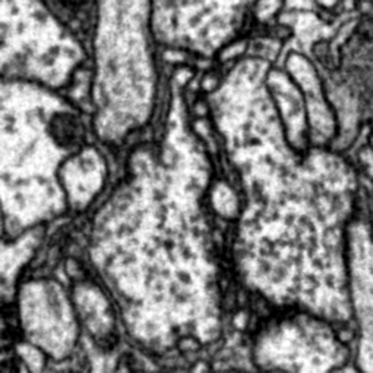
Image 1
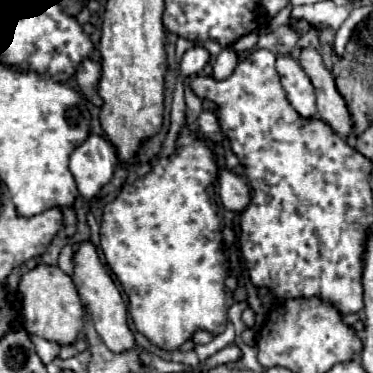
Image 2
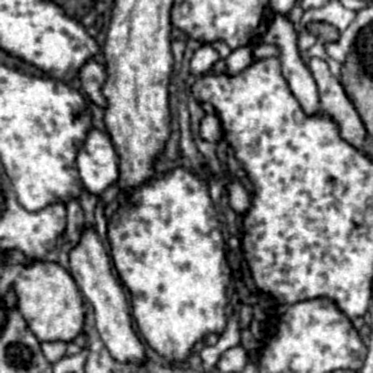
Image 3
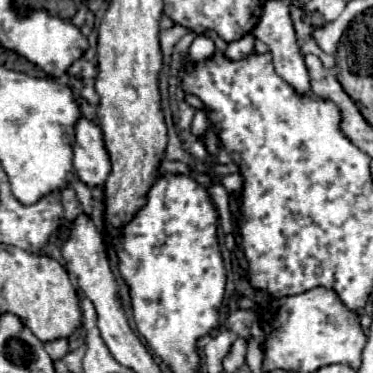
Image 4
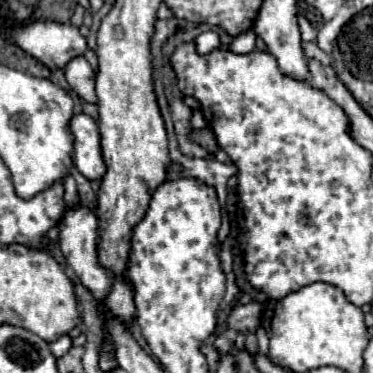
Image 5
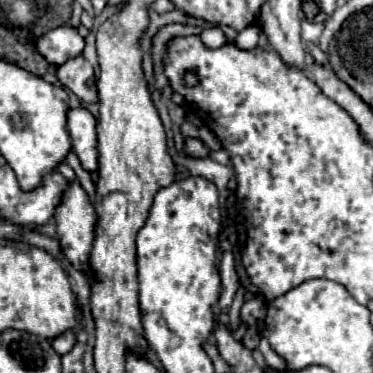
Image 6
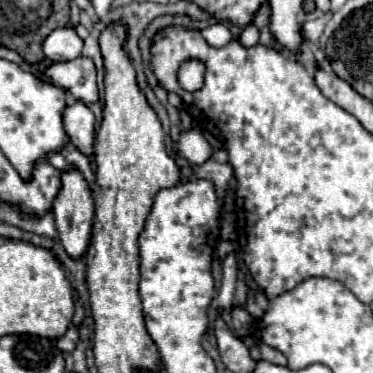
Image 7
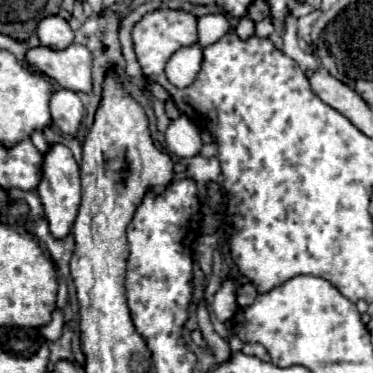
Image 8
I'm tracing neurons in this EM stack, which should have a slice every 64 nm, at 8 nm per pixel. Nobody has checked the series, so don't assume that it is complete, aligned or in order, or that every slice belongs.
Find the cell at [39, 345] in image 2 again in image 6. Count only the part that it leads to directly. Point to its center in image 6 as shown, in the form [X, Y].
[63, 345]

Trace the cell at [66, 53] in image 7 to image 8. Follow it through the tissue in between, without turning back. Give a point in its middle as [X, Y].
[54, 33]

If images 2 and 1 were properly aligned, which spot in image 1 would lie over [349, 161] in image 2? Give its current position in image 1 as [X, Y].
[340, 167]

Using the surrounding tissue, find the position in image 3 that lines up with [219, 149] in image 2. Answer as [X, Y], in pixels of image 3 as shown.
[224, 153]

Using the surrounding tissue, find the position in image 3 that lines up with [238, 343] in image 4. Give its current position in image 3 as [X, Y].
[240, 348]

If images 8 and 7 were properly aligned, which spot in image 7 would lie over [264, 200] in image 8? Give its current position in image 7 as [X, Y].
[277, 204]

